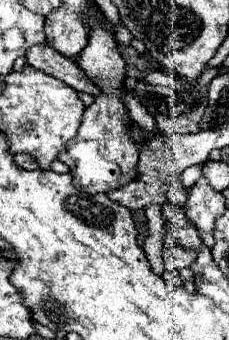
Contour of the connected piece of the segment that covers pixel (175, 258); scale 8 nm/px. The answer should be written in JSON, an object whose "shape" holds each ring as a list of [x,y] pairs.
{"shape":[[[164,247],[164,265],[166,269],[182,269],[182,267],[190,267],[190,263],[194,261],[196,253],[194,251],[186,251],[182,247]]]}

